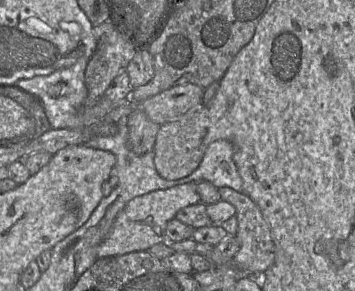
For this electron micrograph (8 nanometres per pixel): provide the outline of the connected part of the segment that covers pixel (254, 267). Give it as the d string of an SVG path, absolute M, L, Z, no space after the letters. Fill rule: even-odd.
M228 187L218 188L220 200L231 203L236 208L238 229L235 237L239 243L239 249L232 261L241 274L257 275L264 273L269 268L275 257L275 245L270 228L264 219L257 204L245 193L234 191Z

